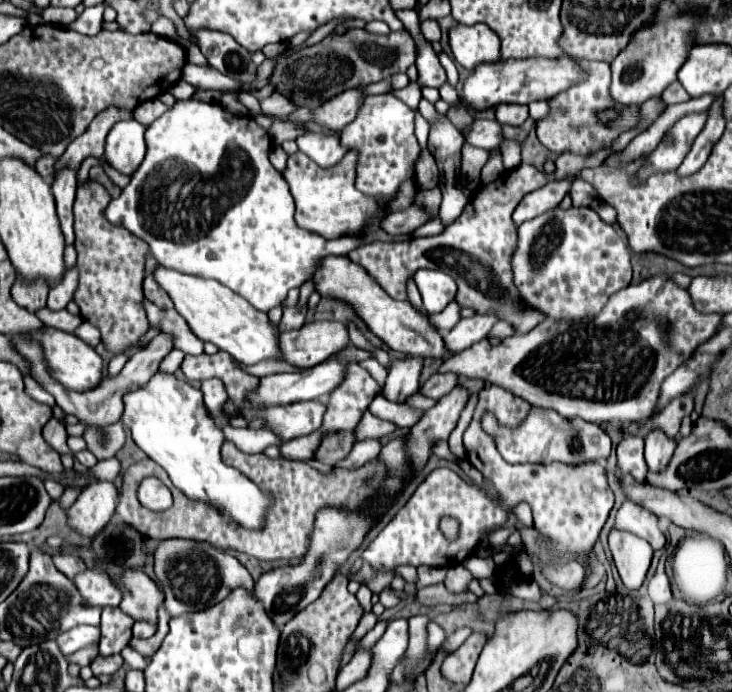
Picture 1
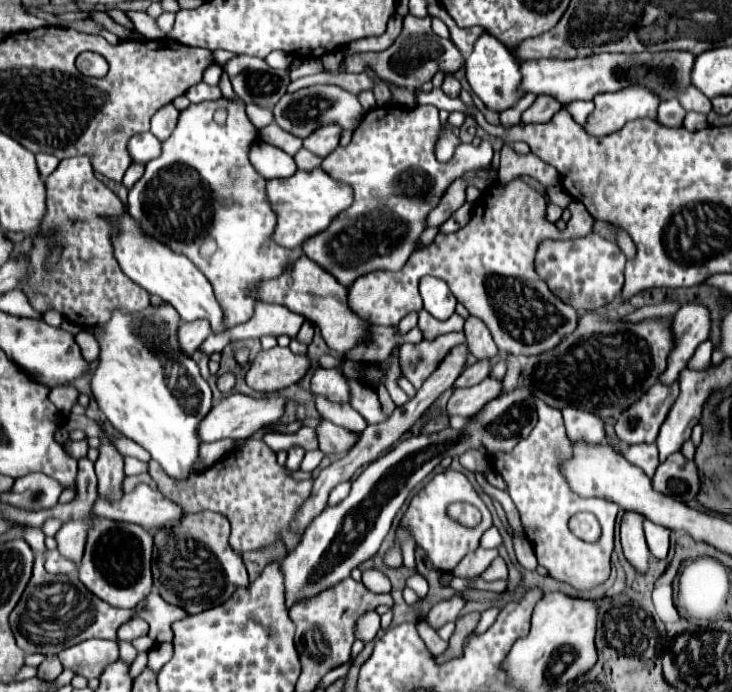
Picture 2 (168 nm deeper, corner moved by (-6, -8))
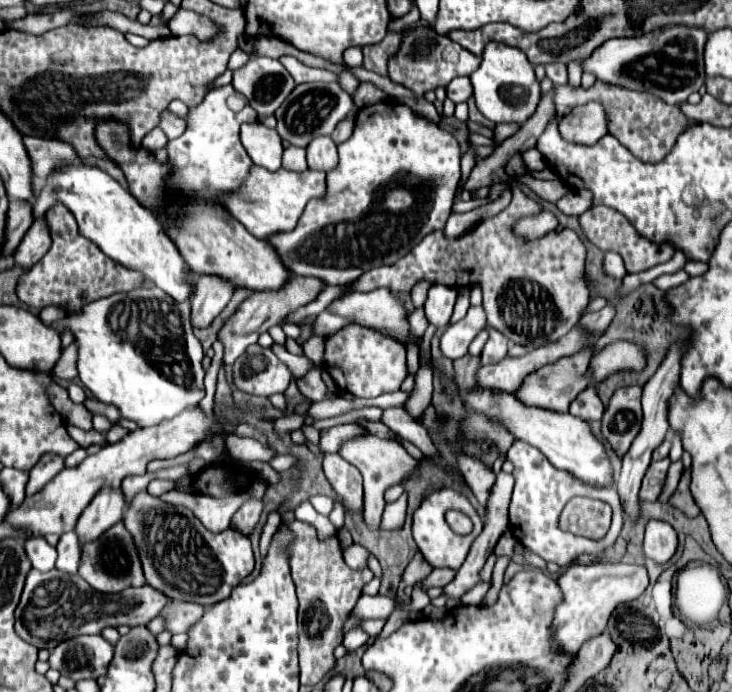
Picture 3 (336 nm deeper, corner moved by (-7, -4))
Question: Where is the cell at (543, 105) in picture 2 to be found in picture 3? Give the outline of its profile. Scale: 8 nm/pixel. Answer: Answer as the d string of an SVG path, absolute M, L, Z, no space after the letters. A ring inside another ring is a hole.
M595 81L589 89L583 89L581 85L555 85L555 105L559 115L567 115L573 107L587 105L587 101L603 101L607 105L607 113L611 113L609 133L645 163L659 163L673 149L679 133L691 125L691 119L681 113L679 105L667 105L661 97L651 97L651 93L635 93L633 89L619 89L619 85L603 85L603 81Z

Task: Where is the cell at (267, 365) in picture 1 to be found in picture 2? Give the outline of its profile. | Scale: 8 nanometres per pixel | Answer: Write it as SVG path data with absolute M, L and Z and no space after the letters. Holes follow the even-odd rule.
M446 333L432 341L424 339L416 345L404 343L400 347L400 369L402 375L418 389L422 383L434 373L438 363L446 357L446 353L456 347L458 343L464 343L464 333Z

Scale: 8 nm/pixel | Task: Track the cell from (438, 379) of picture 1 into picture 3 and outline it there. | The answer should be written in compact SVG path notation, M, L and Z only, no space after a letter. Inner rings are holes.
M489 329L489 339L481 353L481 365L499 363L503 357L507 357L507 349L509 349L507 337L503 337L503 333L499 333L497 329Z

